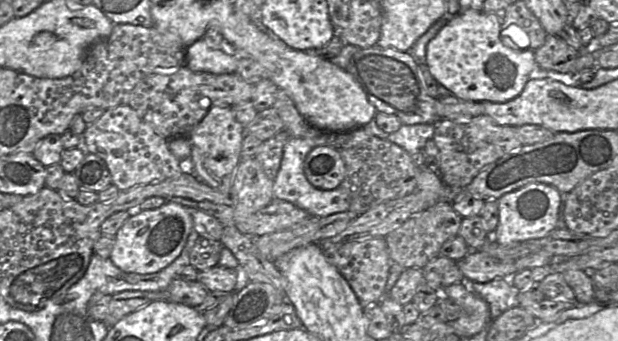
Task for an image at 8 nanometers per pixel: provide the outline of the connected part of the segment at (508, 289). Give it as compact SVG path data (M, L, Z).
M497 278L487 283L467 283L470 289L484 299L490 309L492 321L508 309L518 305L518 290L510 278Z

